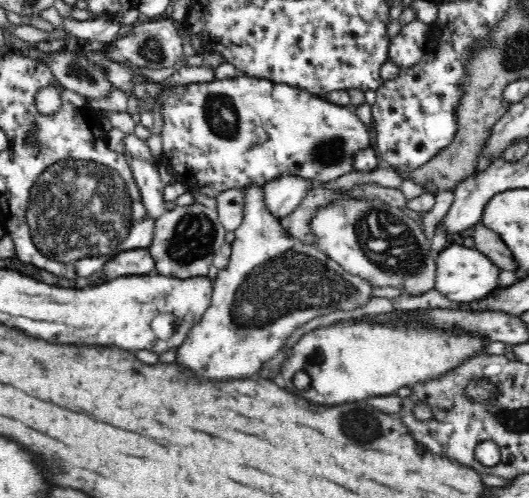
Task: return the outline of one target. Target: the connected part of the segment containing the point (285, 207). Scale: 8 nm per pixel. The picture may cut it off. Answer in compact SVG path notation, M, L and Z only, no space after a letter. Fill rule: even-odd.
M282 177L263 189L264 206L275 219L288 220L302 203L310 182L298 177Z

